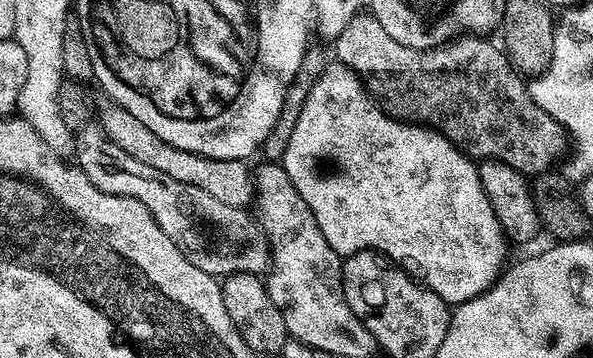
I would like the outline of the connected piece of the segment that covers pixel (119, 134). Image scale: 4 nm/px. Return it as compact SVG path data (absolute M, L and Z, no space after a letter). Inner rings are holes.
M107 103L104 107L101 124L108 139L117 143L117 147L121 147L125 155L133 155L133 159L169 175L169 179L177 179L177 183L189 183L193 187L201 187L201 191L213 195L213 199L221 203L229 203L229 207L238 209L247 209L250 201L252 204L256 200L256 178L247 161L233 159L218 161L189 151L181 151L173 147L173 143L165 143L157 139L157 135L153 135L153 131L149 131L145 123L140 123L135 116L129 115L129 111L114 103Z

